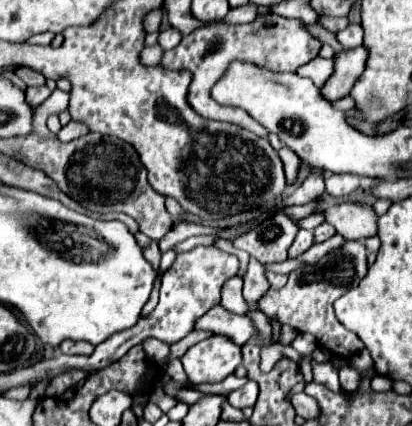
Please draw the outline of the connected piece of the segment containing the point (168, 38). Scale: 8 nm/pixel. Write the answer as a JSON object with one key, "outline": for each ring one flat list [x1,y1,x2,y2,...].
{"outline":[[168,27,166,31,160,31,160,35,158,35,158,45,162,47,162,51,168,51,168,49,172,49,174,45,178,45,180,39,182,39,182,35,180,35,176,29]]}

